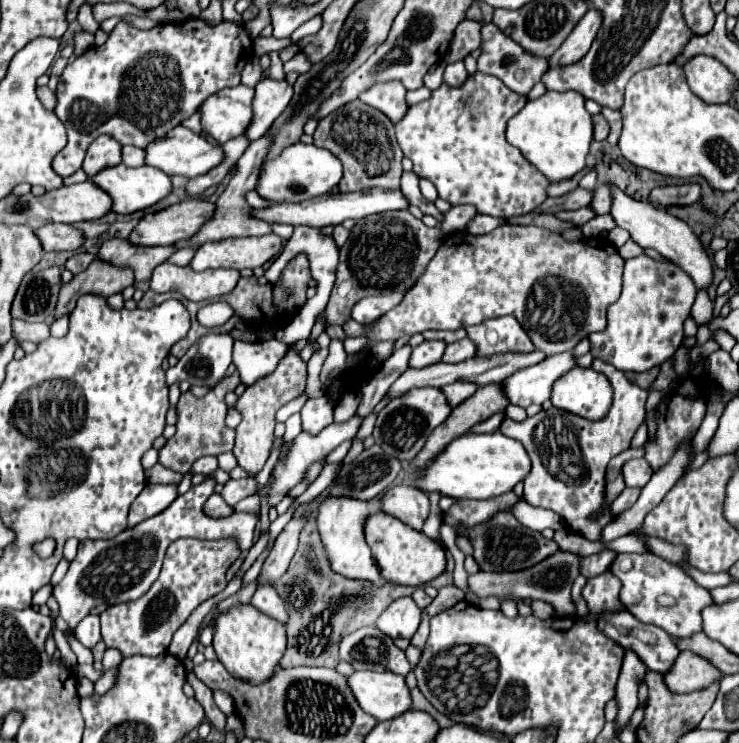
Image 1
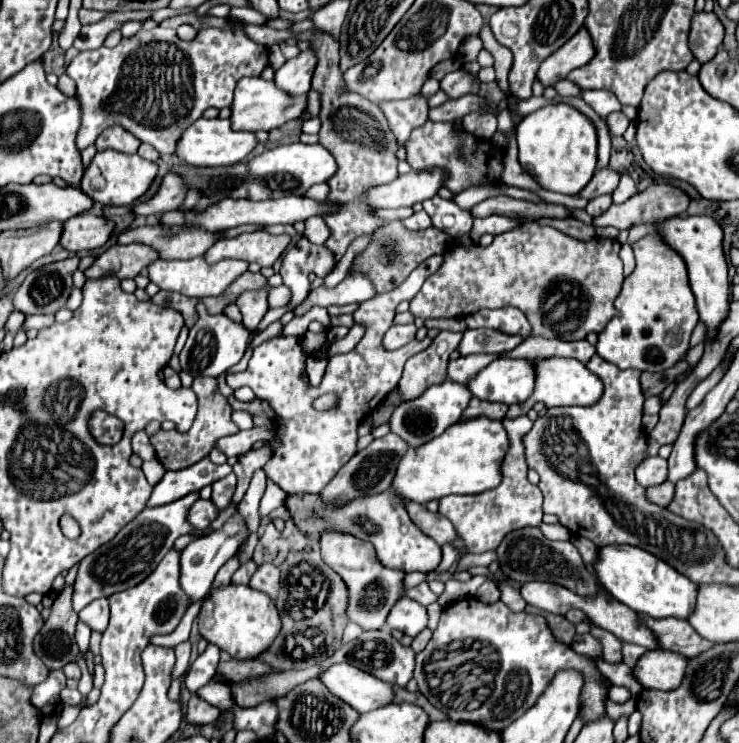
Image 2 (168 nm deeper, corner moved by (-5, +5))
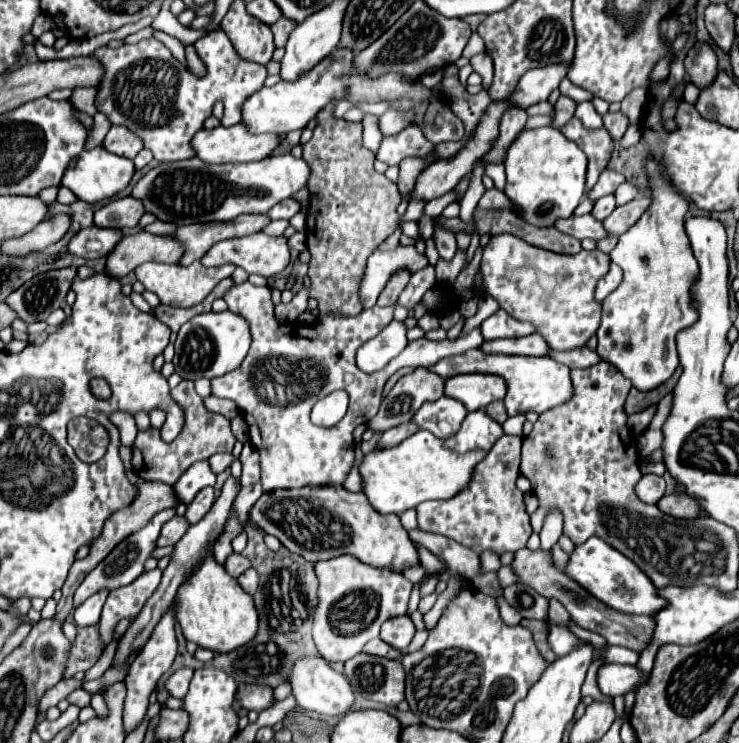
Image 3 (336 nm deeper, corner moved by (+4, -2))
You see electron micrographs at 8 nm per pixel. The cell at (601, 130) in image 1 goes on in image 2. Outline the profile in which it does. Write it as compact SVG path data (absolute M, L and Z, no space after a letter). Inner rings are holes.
M613 112L613 114L609 114L609 116L605 118L605 122L607 122L607 128L609 128L611 136L621 136L621 134L627 130L627 126L629 126L629 120L625 118L623 112Z

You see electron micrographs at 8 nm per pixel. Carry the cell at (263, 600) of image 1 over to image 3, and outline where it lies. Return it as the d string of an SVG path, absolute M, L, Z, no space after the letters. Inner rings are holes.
M248 569L248 571L244 571L240 577L238 577L238 583L240 583L240 587L248 593L248 595L254 595L256 593L256 589L258 589L258 573L256 573L256 569Z

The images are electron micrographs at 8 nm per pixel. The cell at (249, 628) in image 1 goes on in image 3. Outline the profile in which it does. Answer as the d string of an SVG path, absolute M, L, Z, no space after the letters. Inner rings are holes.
M212 555L200 563L184 585L180 585L176 593L176 621L188 641L218 653L232 651L252 641L258 631L258 613L252 597L244 593L238 581L232 579Z

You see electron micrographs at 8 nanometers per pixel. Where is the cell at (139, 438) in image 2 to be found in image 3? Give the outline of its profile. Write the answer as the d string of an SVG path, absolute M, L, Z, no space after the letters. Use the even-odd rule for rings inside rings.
M114 411L114 413L110 415L110 419L112 419L112 423L118 427L118 431L120 431L120 441L122 441L122 445L132 447L132 441L134 441L134 437L136 437L136 433L138 433L136 423L134 423L134 417L128 415L126 411Z

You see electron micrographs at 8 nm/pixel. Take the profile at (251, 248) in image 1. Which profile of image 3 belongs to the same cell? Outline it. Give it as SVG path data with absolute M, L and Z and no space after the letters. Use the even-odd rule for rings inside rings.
M254 233L248 237L236 237L236 239L226 239L216 243L204 257L202 257L202 265L204 267L220 267L232 263L236 267L242 267L248 273L258 273L262 277L274 277L278 273L282 273L288 263L290 263L290 247L288 247L288 239L286 237L270 237L266 233Z

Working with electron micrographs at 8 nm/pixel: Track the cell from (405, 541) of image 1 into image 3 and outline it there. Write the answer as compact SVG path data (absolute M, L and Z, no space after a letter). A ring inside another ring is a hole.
M342 485L324 487L300 487L300 489L276 489L264 493L250 511L250 521L264 533L274 535L280 543L308 559L318 563L324 559L352 555L372 567L388 567L404 571L418 563L418 553L396 515L380 515L370 505L364 493L344 491Z

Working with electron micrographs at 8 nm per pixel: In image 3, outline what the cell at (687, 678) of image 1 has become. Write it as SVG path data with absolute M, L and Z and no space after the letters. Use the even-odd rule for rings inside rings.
M604 663L598 669L598 689L606 697L616 697L640 687L640 671L636 665L612 665Z

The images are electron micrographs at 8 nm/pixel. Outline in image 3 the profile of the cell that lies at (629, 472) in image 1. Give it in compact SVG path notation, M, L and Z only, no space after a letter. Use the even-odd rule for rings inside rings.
M644 475L638 485L636 485L636 495L648 503L648 505L658 505L658 501L664 497L664 479L658 475Z

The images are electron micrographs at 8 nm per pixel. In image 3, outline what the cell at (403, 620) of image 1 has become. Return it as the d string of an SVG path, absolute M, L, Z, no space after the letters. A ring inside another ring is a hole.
M402 615L402 617L388 619L388 621L382 625L380 639L382 639L384 643L388 643L390 647L398 649L398 651L406 651L406 647L410 645L414 633L416 633L414 623L410 621L410 617Z

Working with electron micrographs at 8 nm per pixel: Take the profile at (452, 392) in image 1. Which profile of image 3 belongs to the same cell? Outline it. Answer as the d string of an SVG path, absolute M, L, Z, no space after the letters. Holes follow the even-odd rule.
M480 349L466 351L462 355L454 355L448 359L442 359L440 363L428 367L432 373L448 379L460 373L492 373L502 379L506 379L506 409L508 415L518 413L544 413L550 407L562 405L572 397L572 381L570 381L570 369L562 363L552 361L550 357L518 357L518 355L492 355L484 353Z

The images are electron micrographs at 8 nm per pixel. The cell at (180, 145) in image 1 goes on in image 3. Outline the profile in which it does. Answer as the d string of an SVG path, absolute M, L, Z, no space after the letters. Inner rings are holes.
M244 123L202 129L192 139L196 157L204 163L250 163L266 159L280 145L278 135L252 135Z

